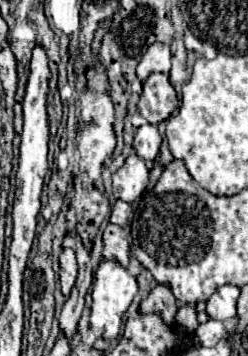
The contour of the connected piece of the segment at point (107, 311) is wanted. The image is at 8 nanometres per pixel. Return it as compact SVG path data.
M114 260L100 262L100 266L96 270L96 276L94 276L92 316L90 316L90 328L94 330L96 338L104 338L104 340L118 338L118 334L122 330L122 316L128 310L128 306L132 304L132 298L136 296L136 292L138 292L136 278L126 268L122 268Z

